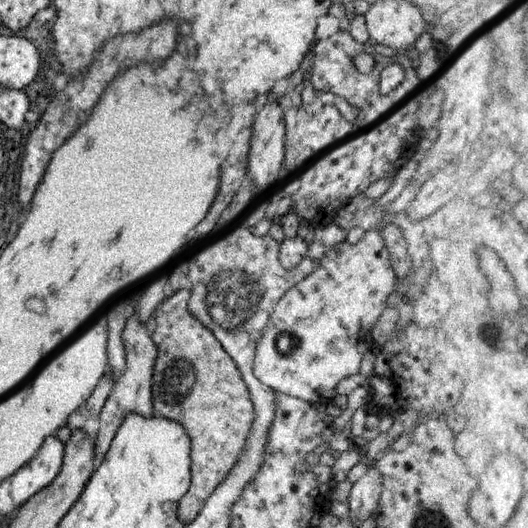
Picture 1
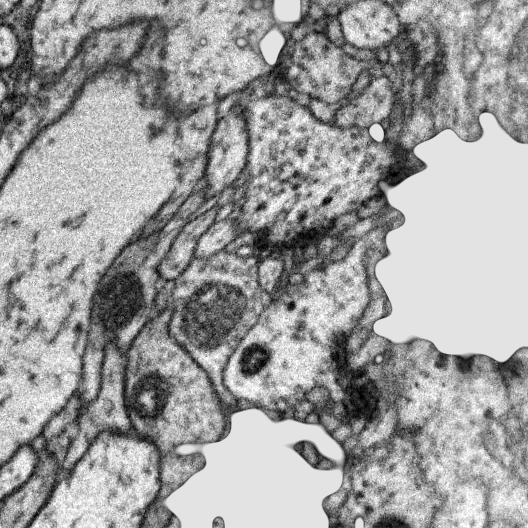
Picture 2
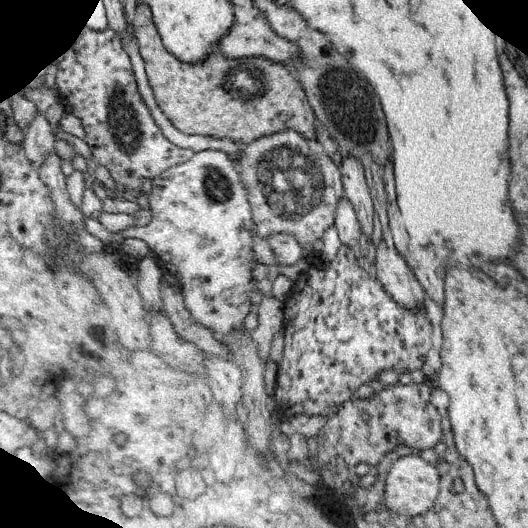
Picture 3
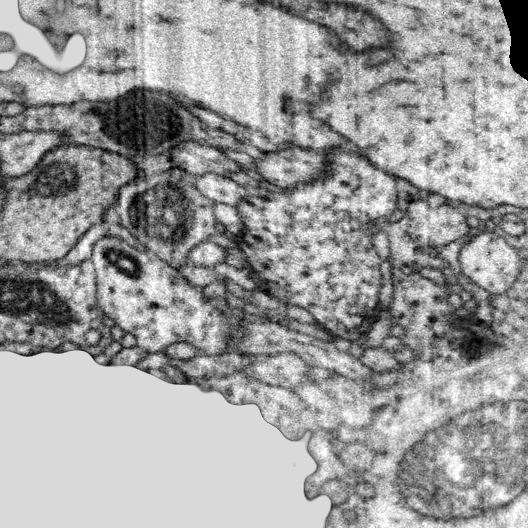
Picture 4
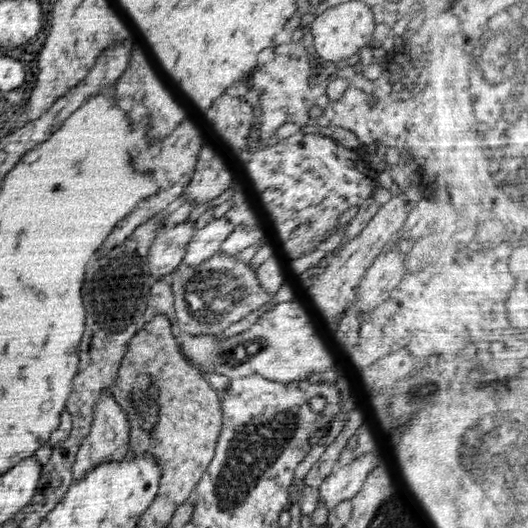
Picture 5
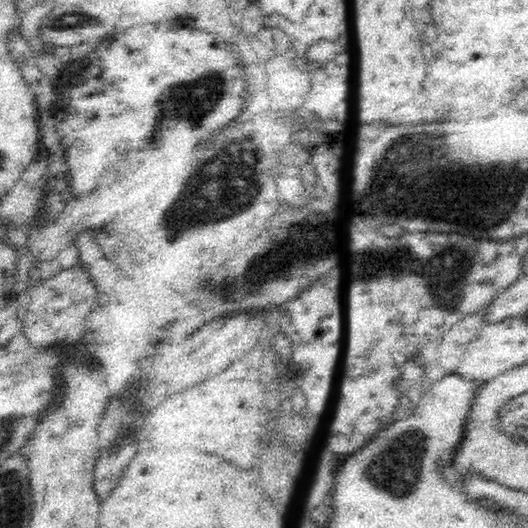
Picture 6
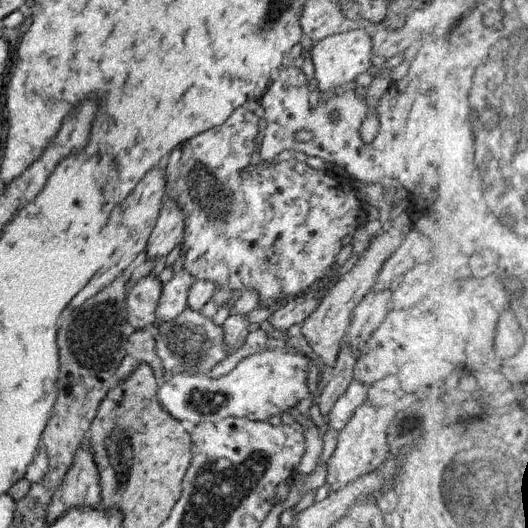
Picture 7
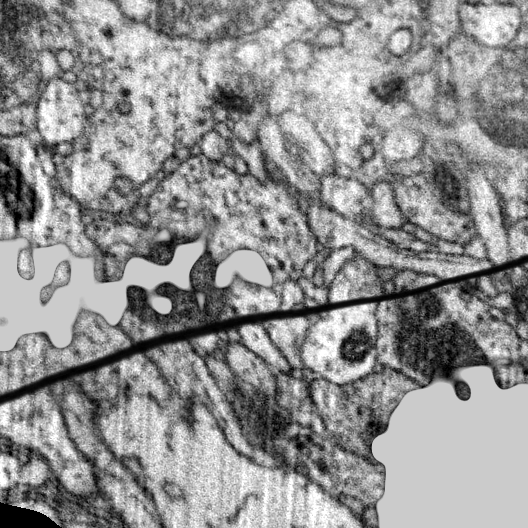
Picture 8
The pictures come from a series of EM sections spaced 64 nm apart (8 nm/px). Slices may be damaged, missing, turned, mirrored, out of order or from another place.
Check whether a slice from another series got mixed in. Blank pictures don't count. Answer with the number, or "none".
6

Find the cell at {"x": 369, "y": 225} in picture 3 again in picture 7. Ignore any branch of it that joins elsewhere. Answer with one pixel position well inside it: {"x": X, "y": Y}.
{"x": 144, "y": 296}

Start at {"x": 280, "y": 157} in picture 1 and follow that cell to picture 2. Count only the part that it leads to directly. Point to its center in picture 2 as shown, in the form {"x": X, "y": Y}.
{"x": 227, "y": 159}

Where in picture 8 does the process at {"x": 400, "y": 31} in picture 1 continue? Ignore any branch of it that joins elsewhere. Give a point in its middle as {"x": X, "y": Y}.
{"x": 61, "y": 112}

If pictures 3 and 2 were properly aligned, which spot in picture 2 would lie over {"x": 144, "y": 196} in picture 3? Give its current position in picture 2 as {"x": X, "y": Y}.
{"x": 297, "y": 404}

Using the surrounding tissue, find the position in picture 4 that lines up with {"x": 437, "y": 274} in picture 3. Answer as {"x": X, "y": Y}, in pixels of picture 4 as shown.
{"x": 327, "y": 131}

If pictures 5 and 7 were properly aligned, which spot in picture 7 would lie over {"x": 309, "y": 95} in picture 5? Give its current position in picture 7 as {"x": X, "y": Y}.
{"x": 310, "y": 122}

